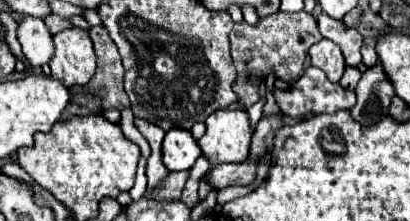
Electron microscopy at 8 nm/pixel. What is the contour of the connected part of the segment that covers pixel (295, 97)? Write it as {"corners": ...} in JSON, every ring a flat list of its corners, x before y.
{"corners":[[310,66,304,74,287,90,273,88,277,106,285,110,291,118,301,118,309,114,335,114,356,104,354,91,343,88,341,84,329,82,323,70]]}

